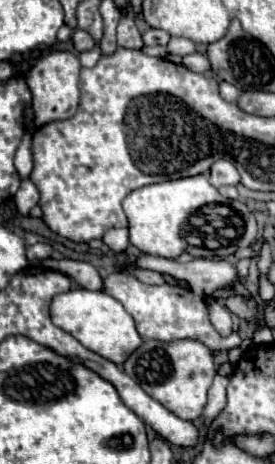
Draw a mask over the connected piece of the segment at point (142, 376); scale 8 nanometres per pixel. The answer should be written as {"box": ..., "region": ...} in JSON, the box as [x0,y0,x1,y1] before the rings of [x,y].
{"box":[124,339,214,421],"region":[[[182,339],[174,343],[144,341],[124,363],[126,375],[130,375],[152,399],[160,401],[174,415],[194,421],[202,415],[206,405],[206,391],[212,385],[214,361],[210,351],[192,339]]]}

